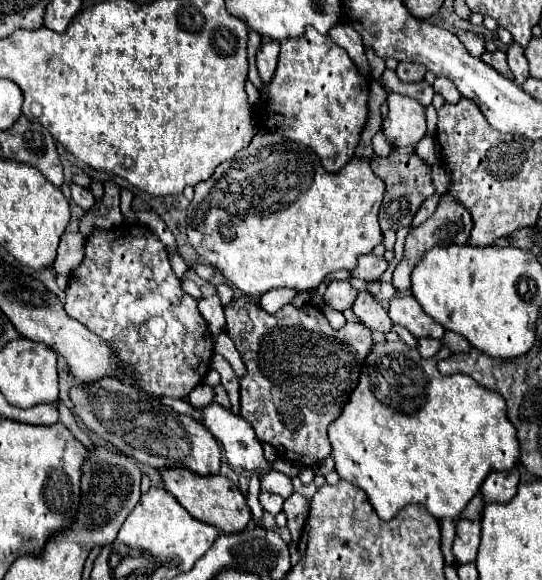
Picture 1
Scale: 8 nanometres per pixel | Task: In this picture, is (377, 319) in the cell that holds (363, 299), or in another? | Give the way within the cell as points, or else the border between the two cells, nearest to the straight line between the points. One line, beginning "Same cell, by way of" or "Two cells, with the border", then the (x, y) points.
Same cell, by way of (372, 307)

